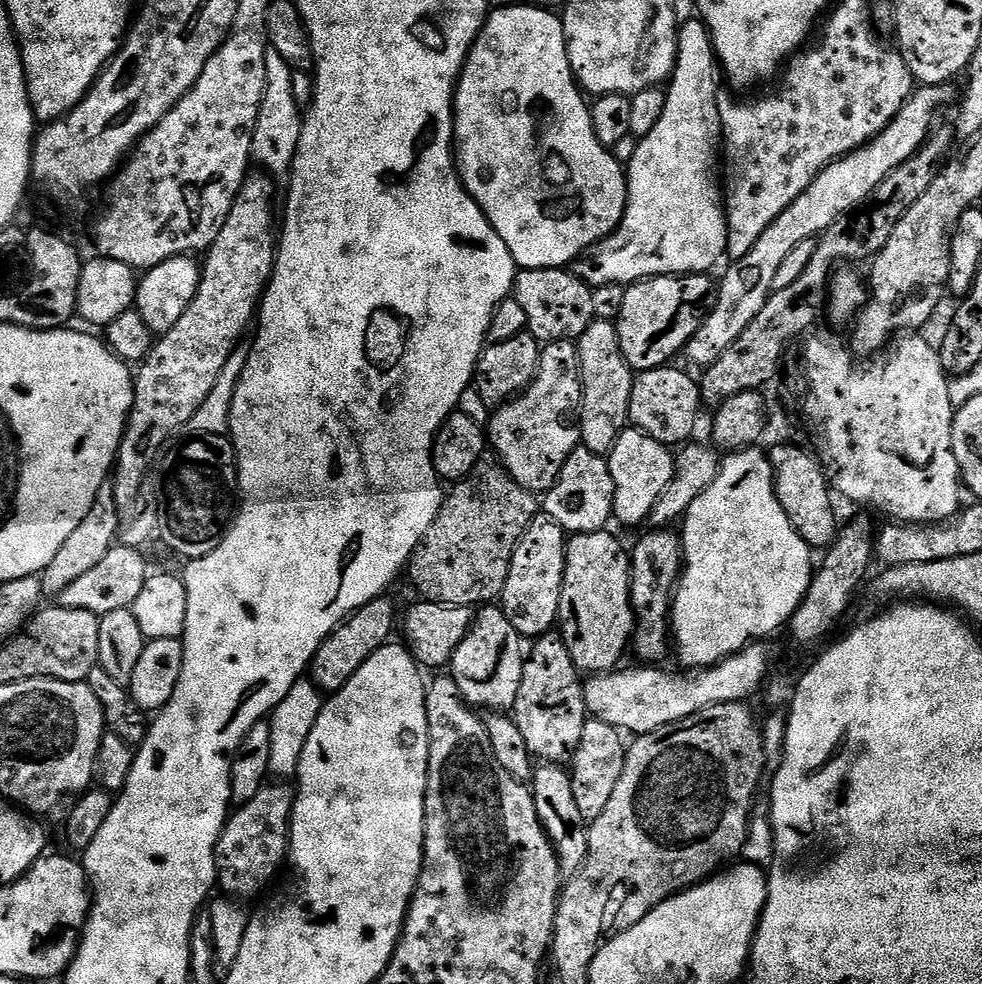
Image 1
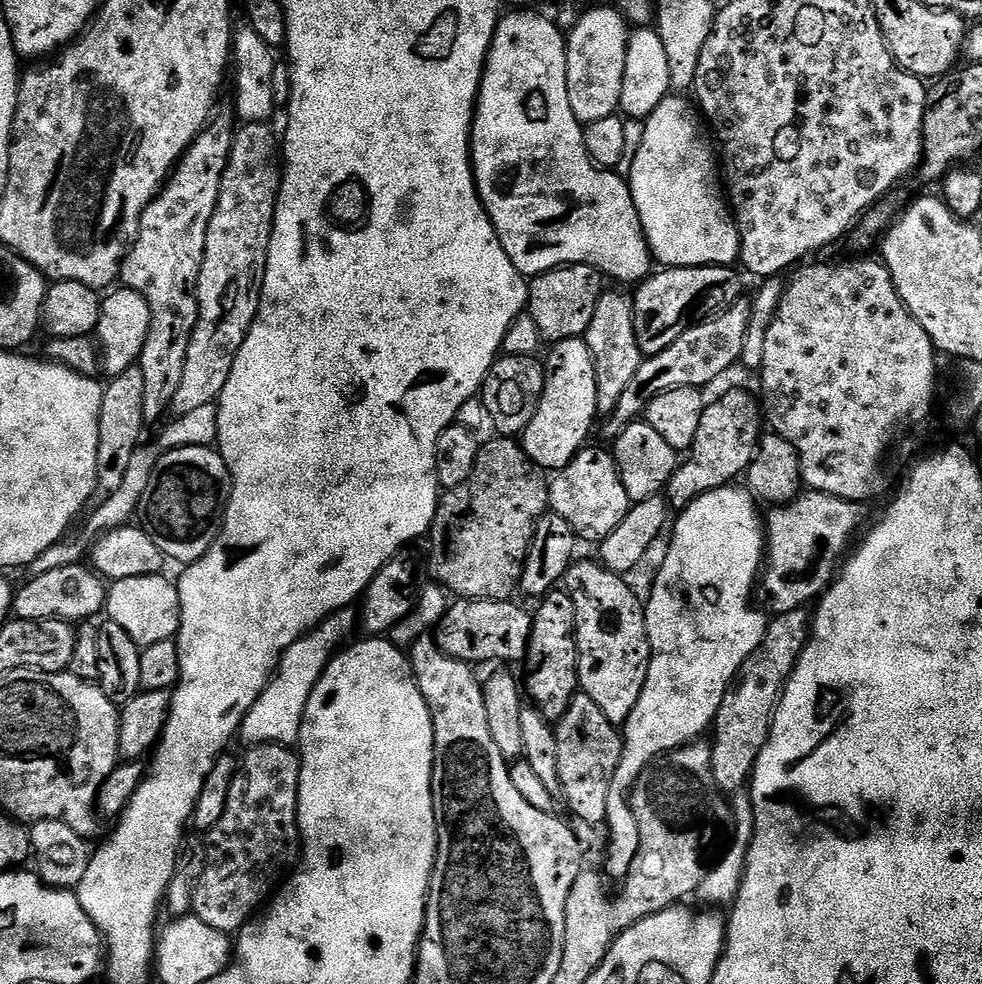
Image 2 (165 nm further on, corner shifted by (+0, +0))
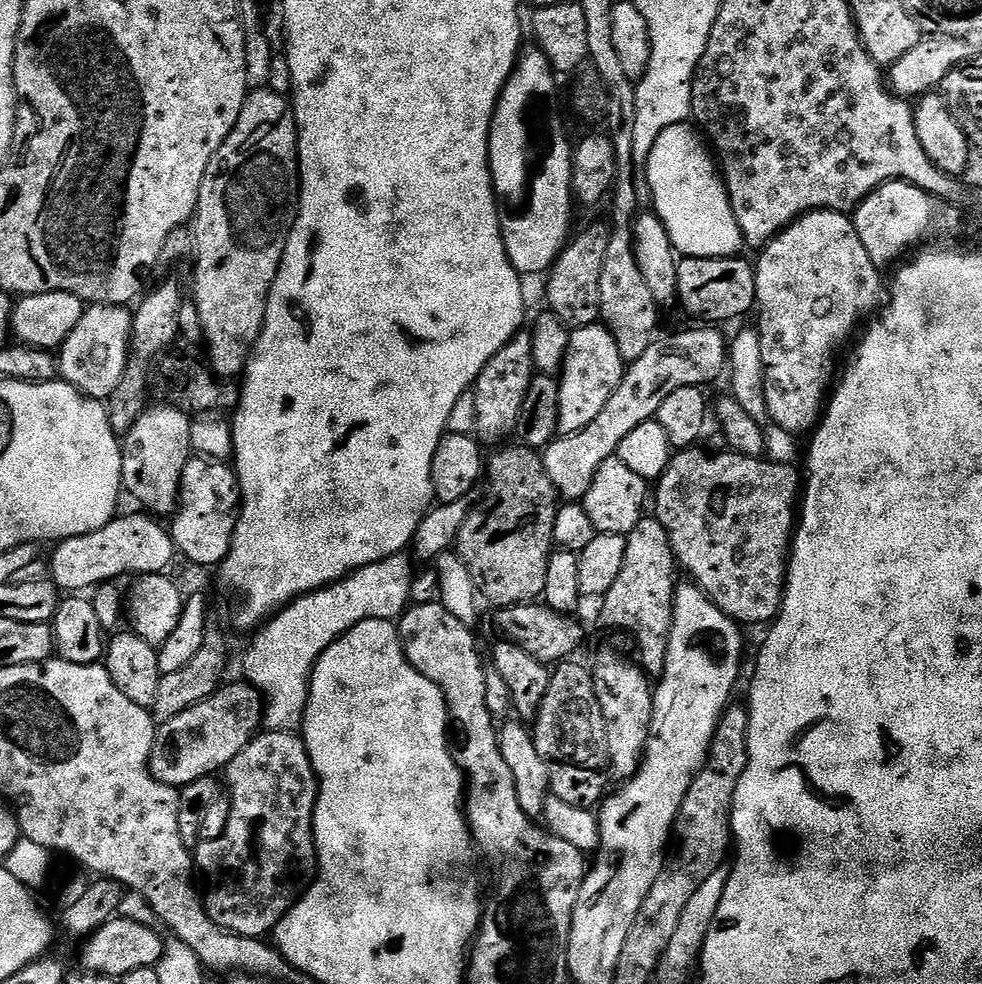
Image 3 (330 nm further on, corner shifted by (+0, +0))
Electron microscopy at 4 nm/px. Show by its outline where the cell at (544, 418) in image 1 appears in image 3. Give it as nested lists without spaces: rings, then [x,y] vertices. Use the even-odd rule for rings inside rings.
[[[603,323],[571,329],[568,337],[568,349],[564,355],[564,367],[558,377],[558,429],[561,433],[577,432],[582,426],[590,426],[594,418],[602,411],[602,406],[610,402],[610,394],[622,382],[626,362],[618,354],[614,336]]]

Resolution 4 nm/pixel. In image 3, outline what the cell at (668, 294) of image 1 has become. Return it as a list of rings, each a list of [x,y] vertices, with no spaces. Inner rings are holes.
[[[684,258],[675,265],[676,294],[681,304],[692,316],[701,316],[704,322],[736,320],[756,307],[756,270],[741,258]]]

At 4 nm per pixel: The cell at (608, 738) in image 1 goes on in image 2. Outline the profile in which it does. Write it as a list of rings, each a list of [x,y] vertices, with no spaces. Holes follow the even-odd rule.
[[[578,694],[570,702],[566,714],[555,721],[554,731],[558,742],[558,778],[562,800],[584,824],[603,825],[608,819],[610,786],[614,782],[614,770],[622,758],[624,741],[617,725],[611,724],[598,710],[594,698]]]

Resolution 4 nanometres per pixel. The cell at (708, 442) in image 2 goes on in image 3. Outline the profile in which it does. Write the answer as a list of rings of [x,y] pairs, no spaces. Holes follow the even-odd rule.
[[[654,516],[640,519],[628,533],[626,542],[626,555],[618,579],[600,602],[600,622],[606,628],[628,630],[638,642],[640,667],[649,679],[658,680],[665,672],[666,650],[673,626],[675,556],[665,527]]]

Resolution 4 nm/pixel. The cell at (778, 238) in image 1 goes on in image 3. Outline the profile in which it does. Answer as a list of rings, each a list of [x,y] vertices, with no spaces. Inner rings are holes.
[[[700,327],[704,328],[698,329],[697,332],[676,332],[673,336],[662,337],[663,335],[661,335],[659,338],[653,339],[652,344],[646,346],[642,358],[631,361],[625,367],[622,382],[616,387],[614,394],[610,394],[610,402],[606,402],[606,406],[602,406],[598,418],[594,418],[594,422],[590,422],[590,426],[582,426],[582,430],[557,435],[552,443],[543,449],[542,455],[546,474],[556,488],[557,493],[565,501],[583,501],[585,494],[588,493],[594,482],[594,474],[598,474],[602,462],[606,462],[616,455],[618,446],[622,446],[622,438],[626,438],[626,434],[630,434],[630,430],[642,426],[642,422],[653,419],[656,411],[662,406],[662,402],[667,396],[674,394],[674,390],[708,386],[711,380],[716,380],[719,376],[721,379],[725,375],[728,366],[729,341],[726,336],[724,340],[723,334],[716,329],[719,327]]]

